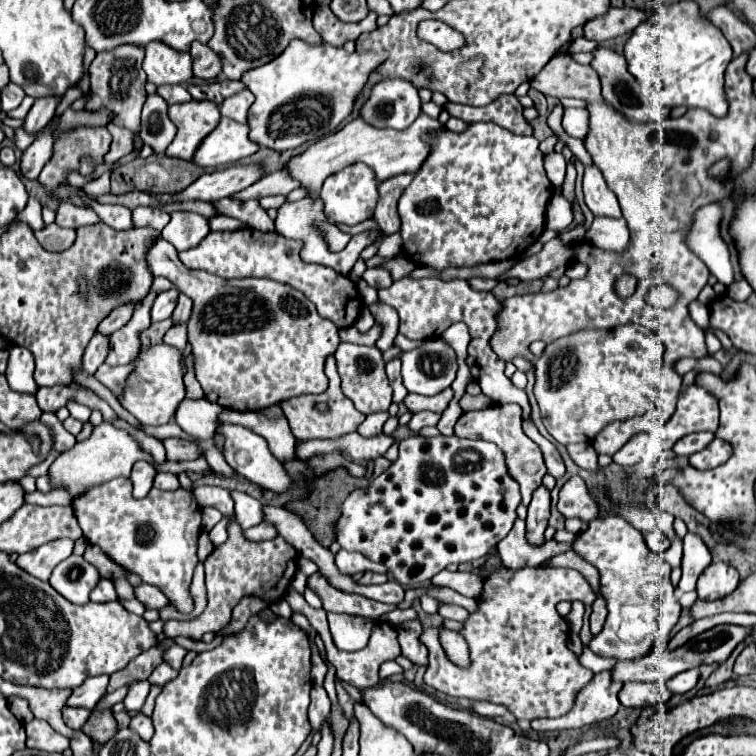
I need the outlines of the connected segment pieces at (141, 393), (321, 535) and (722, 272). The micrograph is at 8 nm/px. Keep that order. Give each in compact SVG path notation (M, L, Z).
M159 344L141 350L133 360L135 370L129 374L119 404L145 426L161 426L173 420L179 402L185 398L185 384L181 374L181 352L173 346Z
M339 468L335 472L329 472L327 476L323 478L313 478L311 480L311 496L307 500L295 500L295 502L289 502L287 508L295 514L299 514L303 518L303 522L307 524L307 528L315 534L315 538L325 546L329 548L331 542L335 542L335 520L339 518L339 512L341 512L341 506L343 506L343 500L355 490L355 488L365 488L367 482L365 480L359 480L359 478L353 478L349 476L347 470Z
M707 204L695 212L695 220L691 224L691 232L687 234L687 248L701 258L709 272L725 286L733 282L731 254L723 238L719 236L719 220L721 208L717 204Z

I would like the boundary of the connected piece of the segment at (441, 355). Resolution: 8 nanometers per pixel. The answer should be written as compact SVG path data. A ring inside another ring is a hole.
M443 338L425 340L421 346L403 352L403 386L407 392L435 396L451 386L457 374L455 350Z

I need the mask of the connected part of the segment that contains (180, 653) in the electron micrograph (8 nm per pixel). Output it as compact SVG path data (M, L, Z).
M175 644L175 646L171 646L171 648L165 650L163 660L165 660L173 670L179 670L179 668L181 668L181 662L183 662L183 658L185 658L185 654L187 654L187 650L185 650L185 648L179 648L179 646Z

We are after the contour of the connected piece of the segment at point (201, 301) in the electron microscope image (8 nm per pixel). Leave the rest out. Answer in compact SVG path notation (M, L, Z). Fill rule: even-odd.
M157 240L149 248L147 262L155 276L171 280L173 286L177 286L193 300L191 318L187 322L187 336L191 342L195 378L199 380L207 400L229 410L257 412L293 396L321 394L327 390L327 376L323 368L327 356L335 354L337 346L341 344L339 330L335 324L331 324L331 320L321 318L315 304L311 304L299 290L269 278L223 280L203 270L191 270L181 264L175 248L165 240Z

